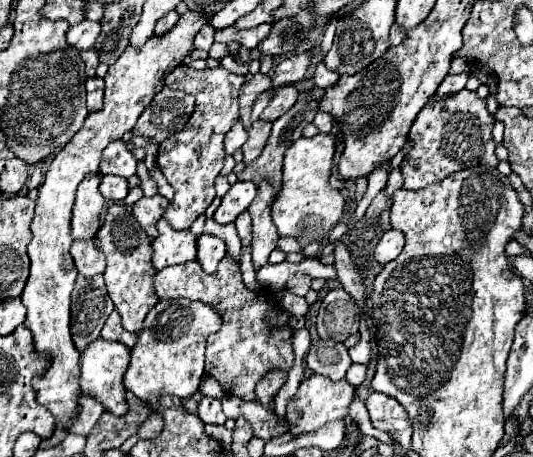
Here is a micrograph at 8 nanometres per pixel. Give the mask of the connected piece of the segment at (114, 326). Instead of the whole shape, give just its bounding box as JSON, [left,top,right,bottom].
[101,311,137,347]

